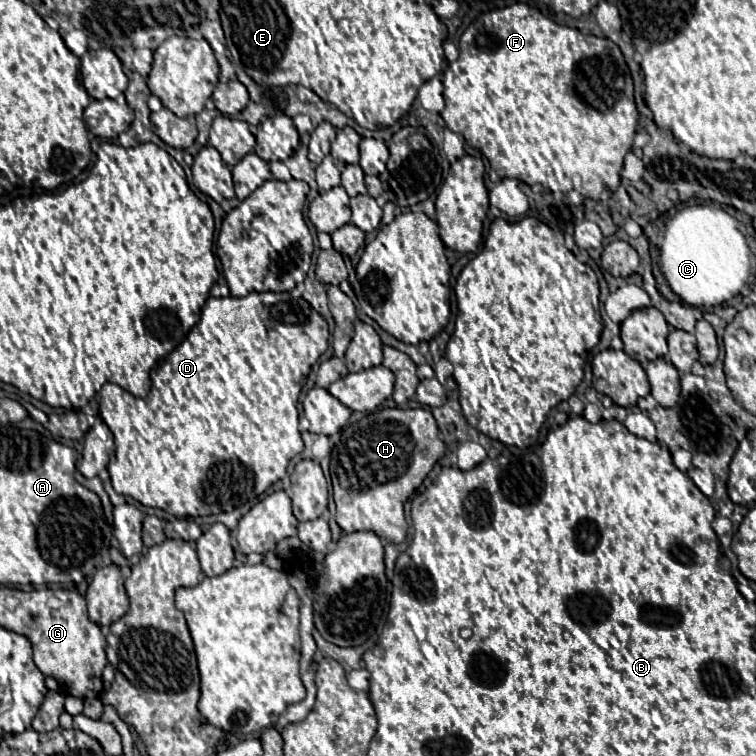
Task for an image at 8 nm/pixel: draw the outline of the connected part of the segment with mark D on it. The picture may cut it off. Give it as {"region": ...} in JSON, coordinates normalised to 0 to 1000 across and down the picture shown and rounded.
{"region":[[[329,386],[329,392],[321,394],[274,394],[269,410],[266,410],[266,423],[255,431],[250,444],[245,447],[242,455],[237,455],[224,471],[218,471],[202,489],[200,489],[200,519],[194,529],[181,529],[176,521],[168,516],[157,513],[155,508],[139,508],[131,519],[131,548],[144,569],[152,577],[152,601],[144,611],[144,627],[147,638],[155,653],[173,656],[176,661],[187,664],[189,669],[200,672],[213,672],[229,683],[245,685],[245,683],[276,683],[276,680],[290,680],[290,677],[306,677],[313,669],[321,669],[327,664],[337,664],[358,640],[372,635],[380,624],[380,614],[388,603],[393,603],[401,595],[401,582],[396,574],[396,545],[393,545],[393,532],[398,513],[406,503],[406,495],[411,484],[422,476],[422,471],[433,463],[433,447],[435,447],[435,434],[430,421],[411,407],[409,399],[401,394],[388,394],[382,386],[364,389],[364,386]]]}

